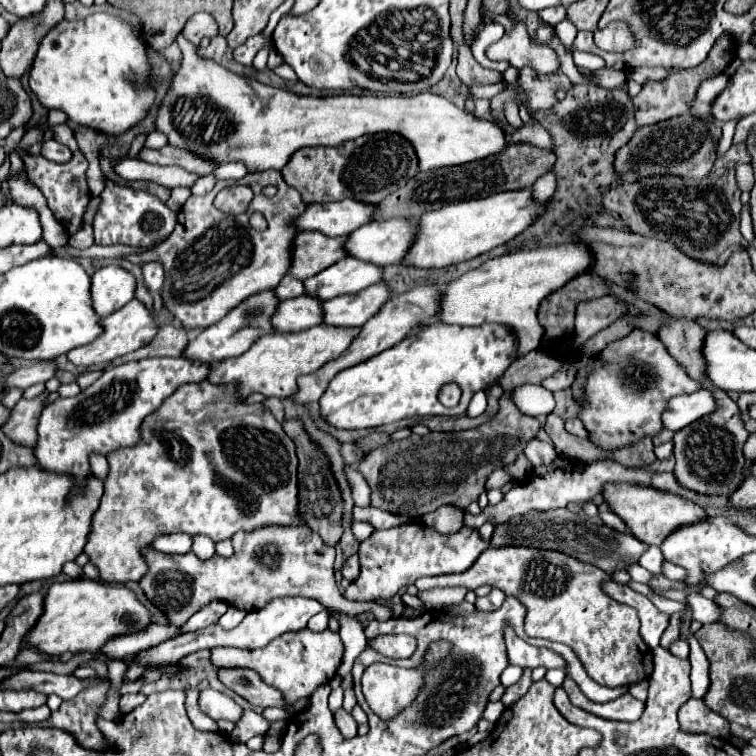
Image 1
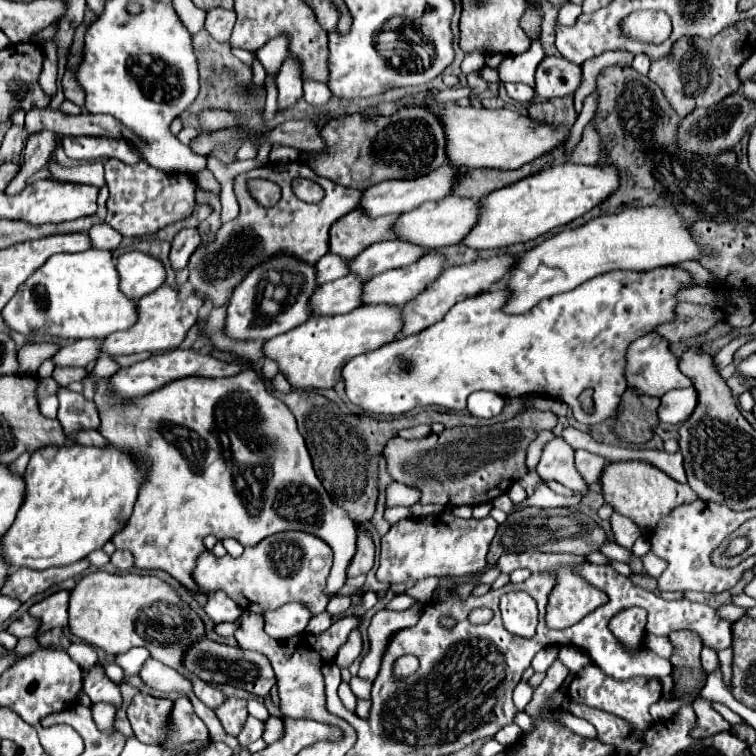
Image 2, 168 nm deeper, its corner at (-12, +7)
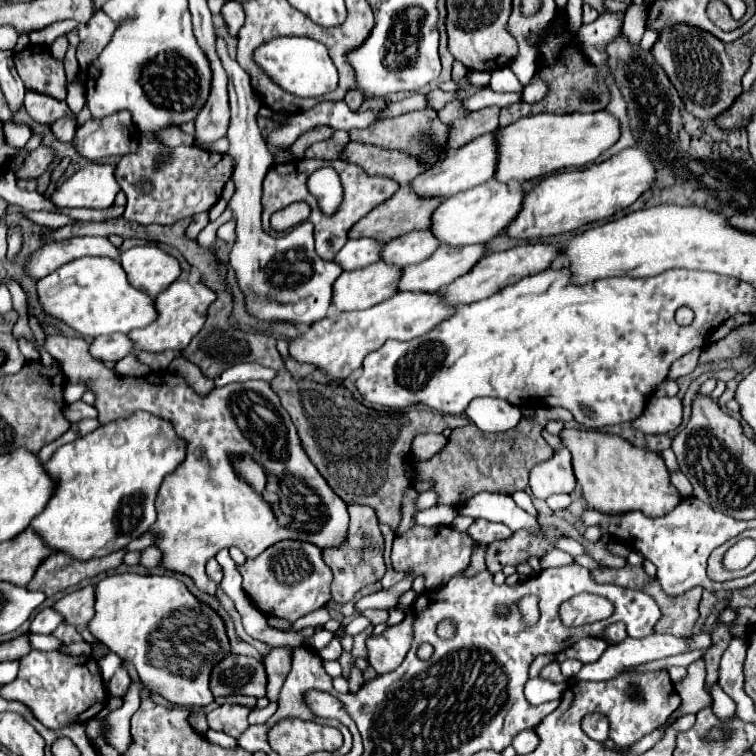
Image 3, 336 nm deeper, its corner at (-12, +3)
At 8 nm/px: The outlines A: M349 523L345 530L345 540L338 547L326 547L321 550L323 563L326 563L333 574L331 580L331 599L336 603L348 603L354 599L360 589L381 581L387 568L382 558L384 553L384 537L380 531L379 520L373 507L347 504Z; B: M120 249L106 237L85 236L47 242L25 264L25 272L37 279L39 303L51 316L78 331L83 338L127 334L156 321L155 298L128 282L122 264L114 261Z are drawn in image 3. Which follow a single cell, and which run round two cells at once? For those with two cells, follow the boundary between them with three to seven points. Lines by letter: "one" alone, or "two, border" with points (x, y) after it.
A: one
B: two, border (114, 259), (103, 255), (80, 256), (62, 264), (38, 280)

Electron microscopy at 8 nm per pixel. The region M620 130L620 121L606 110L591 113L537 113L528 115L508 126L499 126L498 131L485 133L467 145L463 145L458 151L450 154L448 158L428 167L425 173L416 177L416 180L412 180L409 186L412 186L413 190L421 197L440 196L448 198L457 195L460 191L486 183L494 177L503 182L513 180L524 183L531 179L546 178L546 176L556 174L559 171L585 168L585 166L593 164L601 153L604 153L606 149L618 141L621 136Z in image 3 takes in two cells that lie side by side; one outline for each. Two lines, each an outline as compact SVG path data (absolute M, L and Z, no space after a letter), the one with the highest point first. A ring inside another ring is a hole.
M606 110L591 113L537 113L521 117L508 126L499 126L499 159L495 177L503 182L513 180L524 183L531 179L546 178L559 171L585 168L618 141L620 130L620 121Z
M494 130L491 133L485 133L467 145L463 145L458 151L450 154L448 158L428 167L425 173L416 177L416 180L412 180L409 186L412 186L413 190L421 197L440 196L448 198L457 195L460 191L472 189L476 185L493 179L499 159L497 132Z

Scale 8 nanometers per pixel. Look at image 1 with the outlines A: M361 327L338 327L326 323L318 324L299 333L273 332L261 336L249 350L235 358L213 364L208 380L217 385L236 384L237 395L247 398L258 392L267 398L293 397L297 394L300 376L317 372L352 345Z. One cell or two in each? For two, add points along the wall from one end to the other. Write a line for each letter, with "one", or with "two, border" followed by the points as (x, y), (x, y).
A: one

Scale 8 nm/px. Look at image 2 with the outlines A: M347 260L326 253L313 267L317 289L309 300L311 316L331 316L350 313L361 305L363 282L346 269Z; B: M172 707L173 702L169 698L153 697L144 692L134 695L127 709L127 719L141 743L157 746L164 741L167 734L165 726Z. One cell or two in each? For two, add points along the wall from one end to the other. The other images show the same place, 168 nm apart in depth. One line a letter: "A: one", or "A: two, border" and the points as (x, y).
A: two, border (348, 274), (332, 280), (317, 286)
B: one

